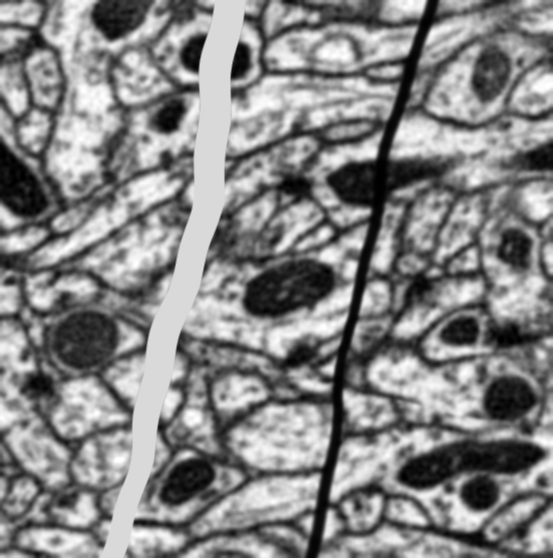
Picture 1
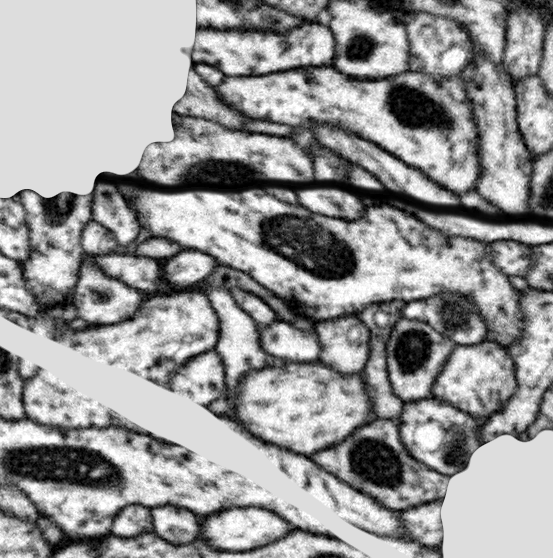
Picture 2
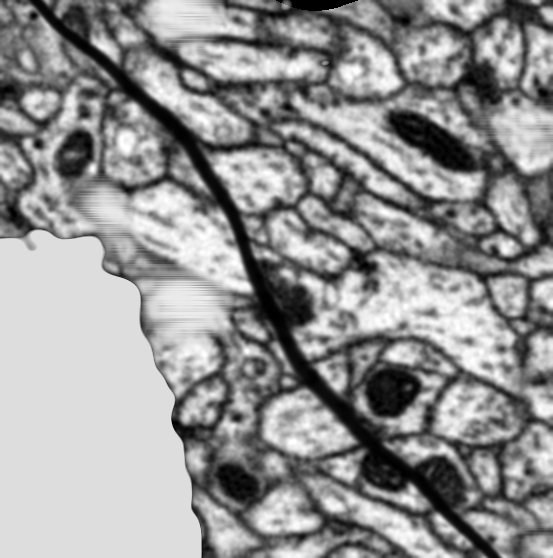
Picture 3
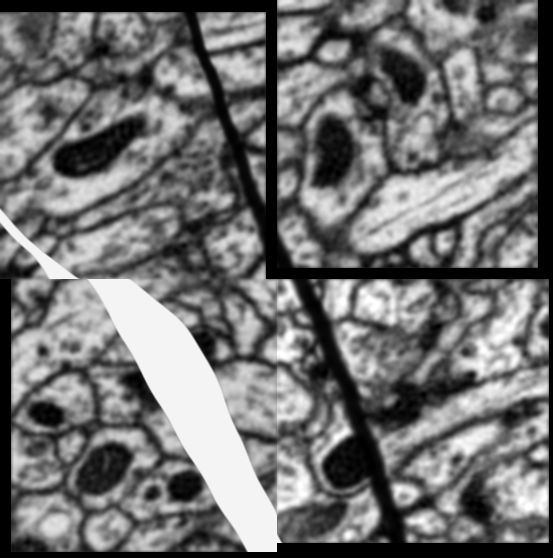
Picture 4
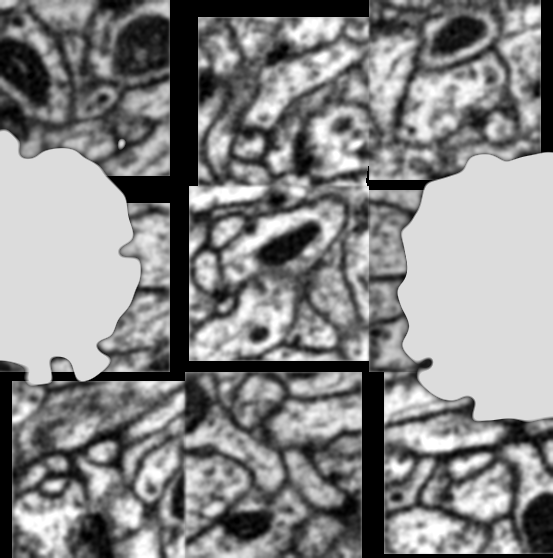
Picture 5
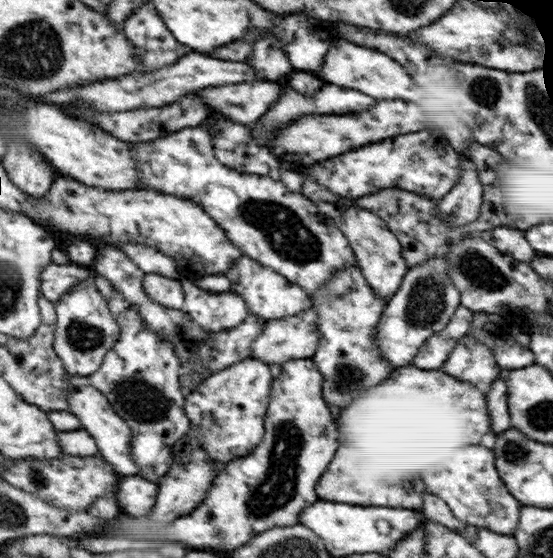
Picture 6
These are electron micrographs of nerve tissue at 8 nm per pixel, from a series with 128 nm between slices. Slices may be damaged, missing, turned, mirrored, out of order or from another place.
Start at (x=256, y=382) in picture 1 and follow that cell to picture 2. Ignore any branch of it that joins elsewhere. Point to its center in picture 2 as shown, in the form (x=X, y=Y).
(x=345, y=344)

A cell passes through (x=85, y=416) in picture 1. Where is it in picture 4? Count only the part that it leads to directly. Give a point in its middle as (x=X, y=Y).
(x=67, y=402)

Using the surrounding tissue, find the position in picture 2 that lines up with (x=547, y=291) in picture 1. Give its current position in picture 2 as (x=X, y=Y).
(x=15, y=268)

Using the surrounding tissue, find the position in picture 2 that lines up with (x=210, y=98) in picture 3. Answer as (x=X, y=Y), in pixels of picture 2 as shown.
(x=227, y=94)

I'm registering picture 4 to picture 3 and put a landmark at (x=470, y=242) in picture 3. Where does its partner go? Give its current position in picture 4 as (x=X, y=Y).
(x=73, y=242)

